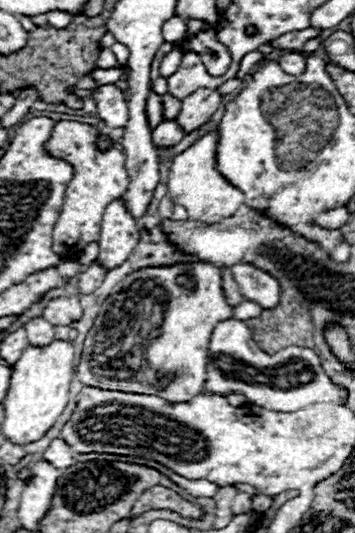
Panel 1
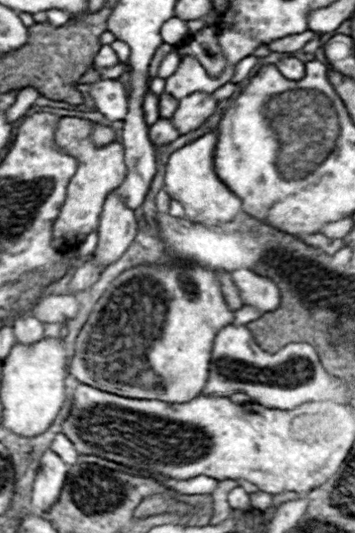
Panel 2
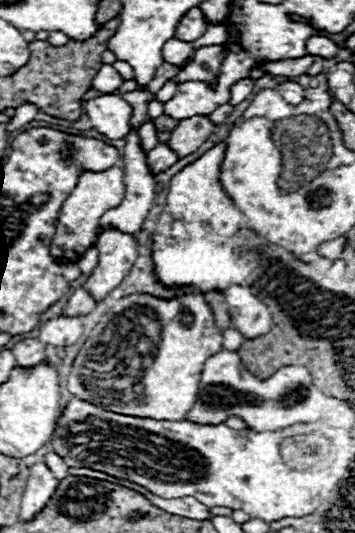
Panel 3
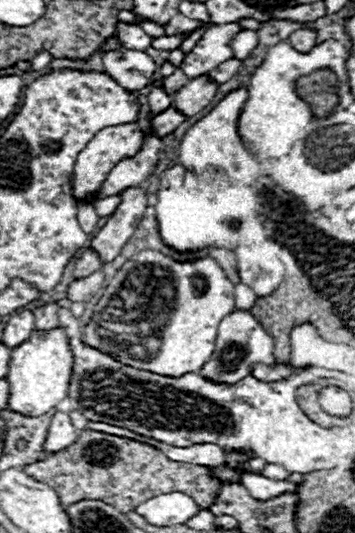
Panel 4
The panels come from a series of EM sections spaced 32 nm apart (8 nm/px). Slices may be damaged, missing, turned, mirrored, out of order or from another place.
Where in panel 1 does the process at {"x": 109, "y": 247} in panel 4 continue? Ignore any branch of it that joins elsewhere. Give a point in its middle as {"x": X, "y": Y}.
{"x": 119, "y": 238}

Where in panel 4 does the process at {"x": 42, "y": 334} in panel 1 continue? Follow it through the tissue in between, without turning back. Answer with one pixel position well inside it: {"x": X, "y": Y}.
{"x": 47, "y": 317}

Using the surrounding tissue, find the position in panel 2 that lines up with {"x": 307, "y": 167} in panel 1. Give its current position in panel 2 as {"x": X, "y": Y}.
{"x": 310, "y": 179}

